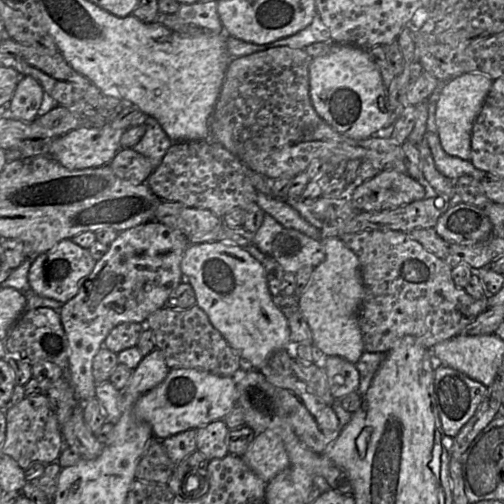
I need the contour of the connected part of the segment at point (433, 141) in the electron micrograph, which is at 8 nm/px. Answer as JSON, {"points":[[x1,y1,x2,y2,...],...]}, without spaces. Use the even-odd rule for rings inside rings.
{"points":[[426,131,427,139,436,169,444,176,456,181,463,175,469,175,479,181,487,174,474,167,470,160,464,160,447,154,441,146,435,132]]}

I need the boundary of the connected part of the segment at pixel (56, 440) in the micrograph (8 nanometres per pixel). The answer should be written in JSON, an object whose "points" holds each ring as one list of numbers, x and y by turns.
{"points":[[46,394,27,396,18,404,2,410,5,410,6,436,1,446,1,455,11,457,23,470,36,461,50,464,58,460,65,444,61,426]]}

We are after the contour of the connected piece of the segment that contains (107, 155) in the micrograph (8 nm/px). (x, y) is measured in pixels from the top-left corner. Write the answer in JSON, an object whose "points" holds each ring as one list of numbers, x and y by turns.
{"points":[[106,124,97,128,78,128,56,137,49,150,49,156,69,170,96,168,106,164,114,158,121,149,120,139,125,130,113,128]]}

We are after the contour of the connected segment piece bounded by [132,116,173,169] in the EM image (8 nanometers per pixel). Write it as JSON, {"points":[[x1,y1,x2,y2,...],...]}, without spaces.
{"points":[[148,116,144,124,146,126,145,134,132,149,147,157,156,169,162,163,173,142,155,118]]}

